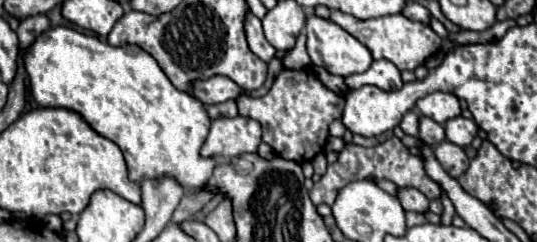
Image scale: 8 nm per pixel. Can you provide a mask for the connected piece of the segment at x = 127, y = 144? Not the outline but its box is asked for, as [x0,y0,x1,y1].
[23,26,215,188]

